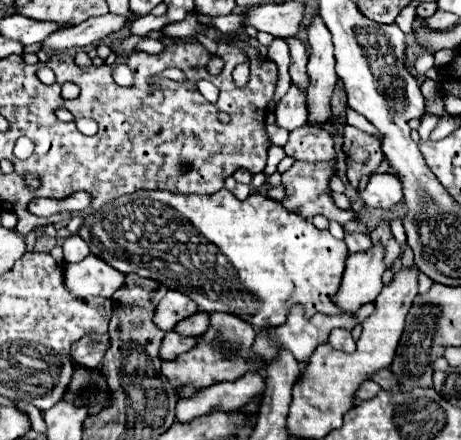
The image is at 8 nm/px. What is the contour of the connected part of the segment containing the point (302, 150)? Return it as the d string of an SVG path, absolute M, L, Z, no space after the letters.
M306 124L290 132L284 152L304 162L328 162L334 158L334 142L324 128Z

